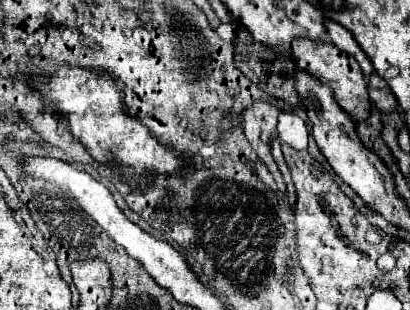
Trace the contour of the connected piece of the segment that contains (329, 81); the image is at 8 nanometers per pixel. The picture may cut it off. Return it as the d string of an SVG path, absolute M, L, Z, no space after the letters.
M294 37L292 39L292 55L302 71L308 71L314 75L320 83L328 85L334 93L334 99L338 105L352 117L352 119L368 119L370 111L370 99L368 99L368 85L364 81L364 75L360 71L360 65L352 55L336 49L328 41L312 41L306 37Z

